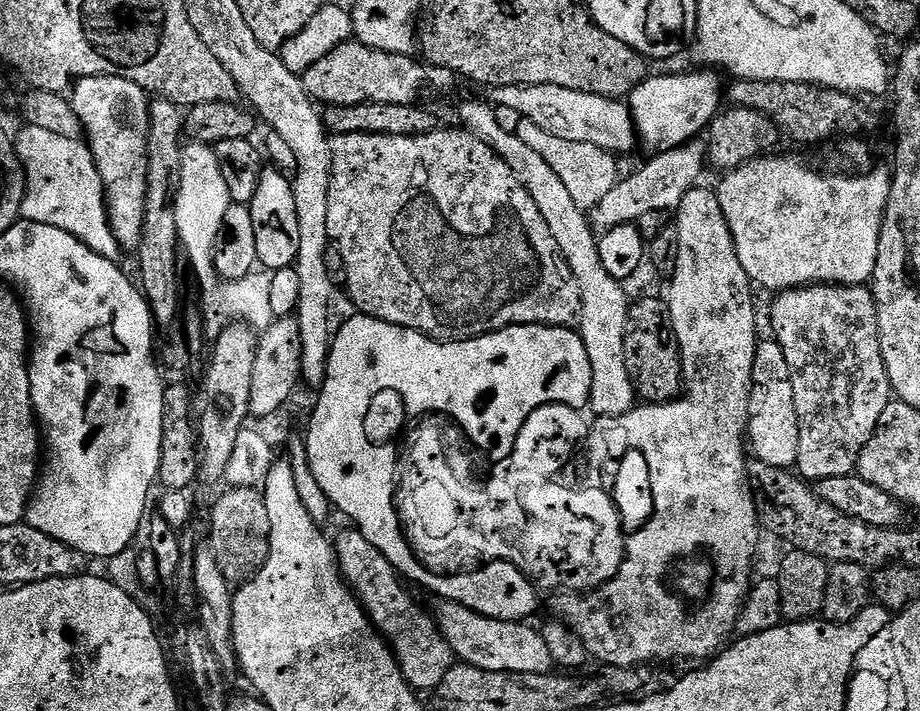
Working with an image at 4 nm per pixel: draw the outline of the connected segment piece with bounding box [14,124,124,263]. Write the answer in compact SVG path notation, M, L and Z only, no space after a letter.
M33 124L24 126L14 143L25 174L21 217L66 230L96 254L119 263L124 249L109 225L102 178L87 143L81 139L58 138L58 134L50 134L50 130L42 130Z

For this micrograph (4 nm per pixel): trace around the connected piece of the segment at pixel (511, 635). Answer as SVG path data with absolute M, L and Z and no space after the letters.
M440 600L434 608L434 619L446 642L452 647L453 657L478 670L521 672L522 674L551 673L554 665L543 635L528 622L486 618L453 600Z

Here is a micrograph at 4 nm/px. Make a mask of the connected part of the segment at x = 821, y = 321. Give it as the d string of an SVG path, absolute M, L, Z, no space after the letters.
M809 284L802 288L786 288L773 300L776 300L772 304L772 328L776 331L773 332L774 339L782 346L782 354L786 354L786 366L790 366L792 385L794 386L794 406L800 427L798 458L796 459L799 475L808 482L819 482L826 478L853 475L857 471L860 455L866 446L866 442L870 442L870 438L882 418L882 410L886 410L886 406L894 396L882 358L880 331L878 330L878 310L876 309L876 299L872 296L872 289L859 284Z

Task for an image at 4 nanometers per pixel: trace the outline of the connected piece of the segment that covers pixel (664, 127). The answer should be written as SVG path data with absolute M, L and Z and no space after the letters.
M696 70L700 72L680 72L677 76L649 75L648 79L642 81L627 97L626 103L632 110L632 117L636 123L636 135L639 143L652 148L653 153L665 152L671 148L682 146L688 140L695 140L707 129L715 116L722 111L722 84L715 71Z

